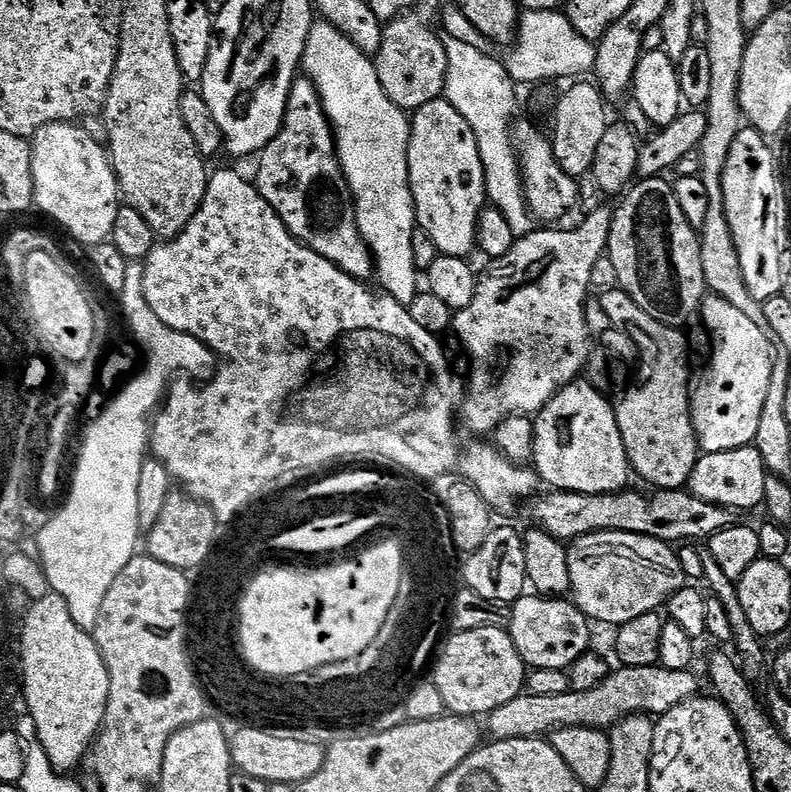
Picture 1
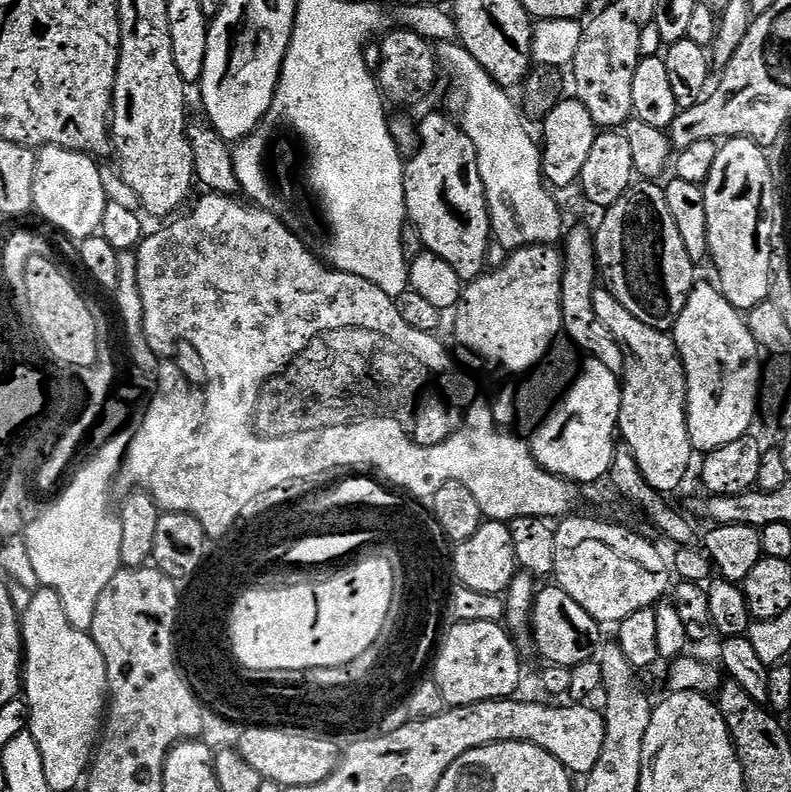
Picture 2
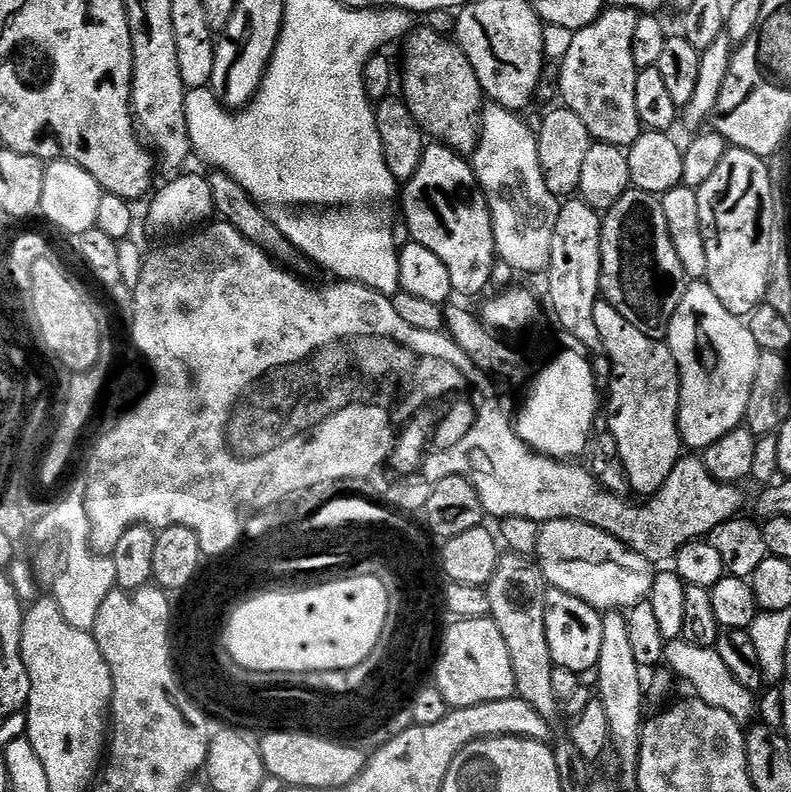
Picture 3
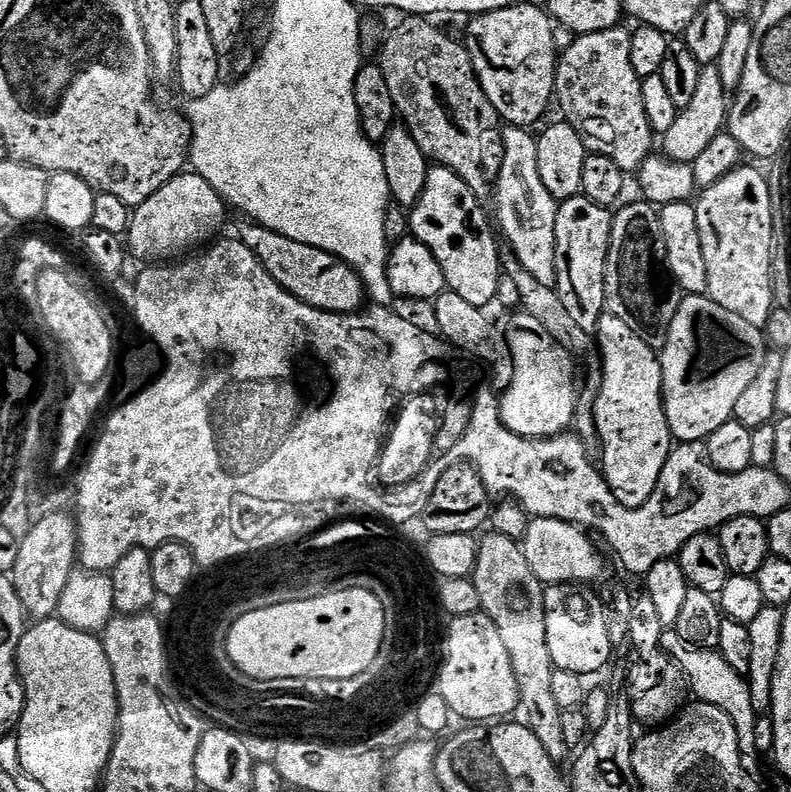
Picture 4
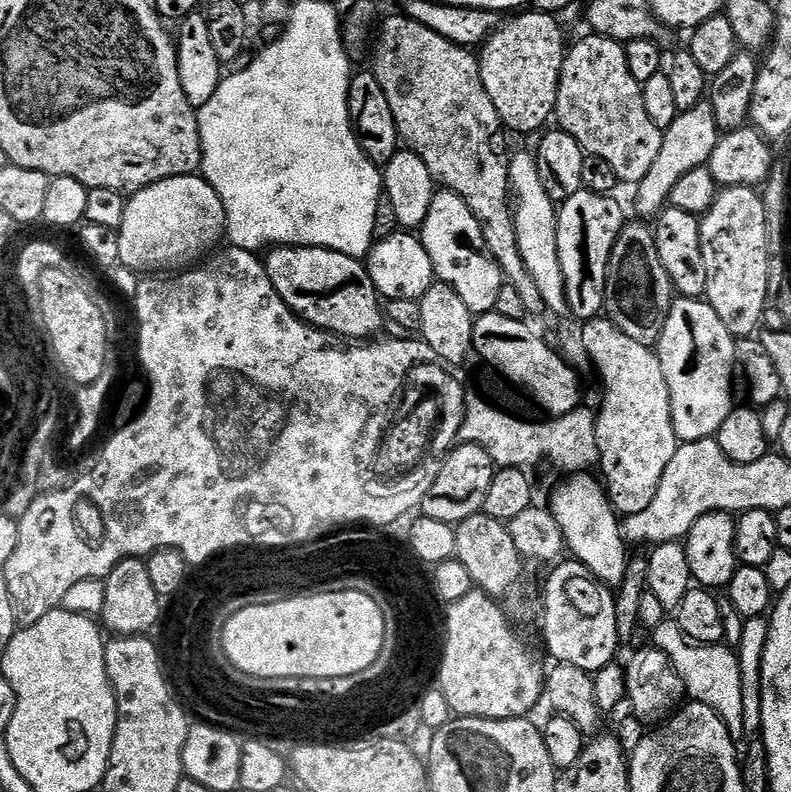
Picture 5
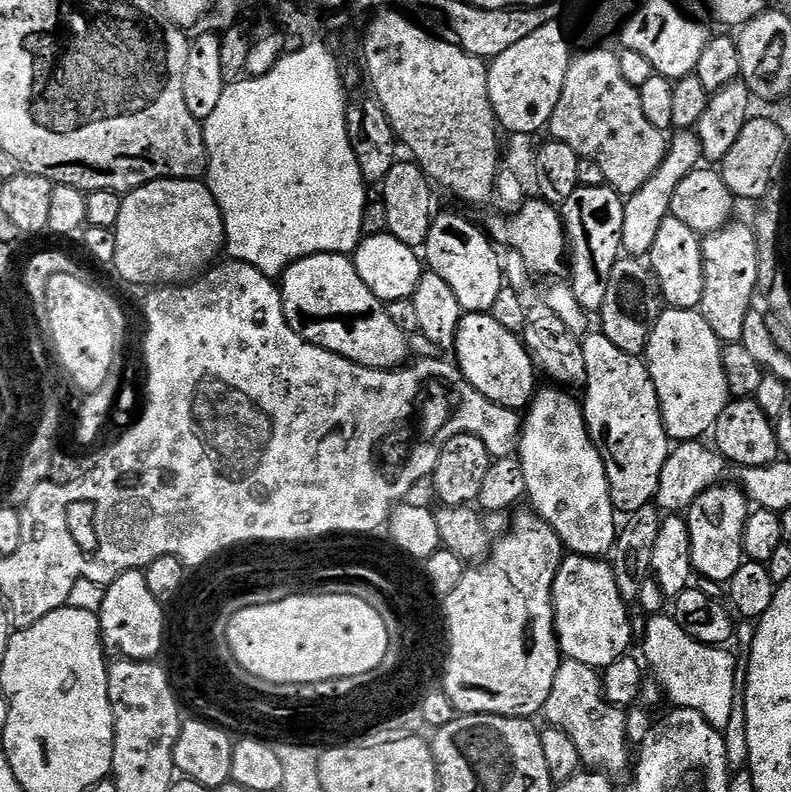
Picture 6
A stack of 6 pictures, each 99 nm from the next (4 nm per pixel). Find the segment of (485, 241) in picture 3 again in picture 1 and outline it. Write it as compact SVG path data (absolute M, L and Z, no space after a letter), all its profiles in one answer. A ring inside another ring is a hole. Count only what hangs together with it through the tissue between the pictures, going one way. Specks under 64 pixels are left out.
M443 98L434 102L426 102L426 106L415 109L411 113L412 133L408 139L408 181L412 191L412 201L416 207L416 222L421 233L428 235L428 240L442 256L471 257L476 243L476 225L480 223L480 214L486 207L484 190L484 171L482 158L478 154L478 142L474 138L474 130L470 130L470 122L450 106Z

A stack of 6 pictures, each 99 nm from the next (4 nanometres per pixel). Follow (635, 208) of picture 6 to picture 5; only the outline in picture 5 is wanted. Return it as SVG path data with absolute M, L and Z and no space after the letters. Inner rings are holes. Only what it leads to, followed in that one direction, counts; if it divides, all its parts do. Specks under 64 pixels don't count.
M701 102L694 105L690 110L676 115L674 122L663 129L662 150L658 150L658 158L654 158L654 166L646 173L646 178L642 178L640 183L635 185L636 192L636 212L637 217L655 218L664 211L666 205L672 199L674 186L690 174L690 170L702 168L707 165L714 148L722 137L722 129L716 125L716 115L711 103Z

